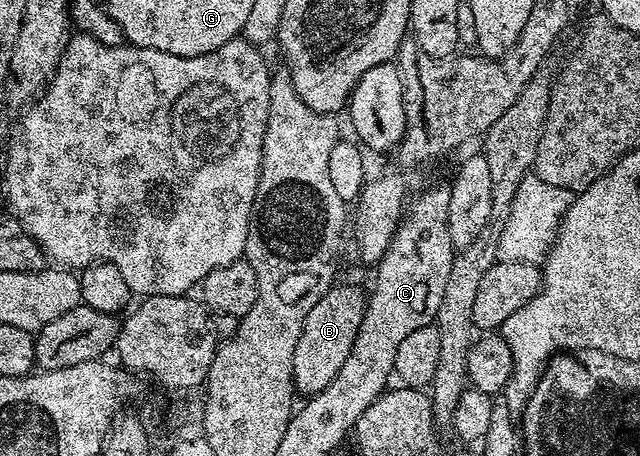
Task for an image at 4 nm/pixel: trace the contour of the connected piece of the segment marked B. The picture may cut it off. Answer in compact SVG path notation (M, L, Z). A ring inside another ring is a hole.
M332 285L309 309L309 317L305 317L305 325L301 329L301 337L297 337L297 345L293 349L293 367L291 381L296 392L303 397L310 397L329 385L333 377L345 365L345 357L349 357L349 349L353 349L353 341L357 337L357 329L361 329L361 317L365 306L365 295L355 287L339 287Z

